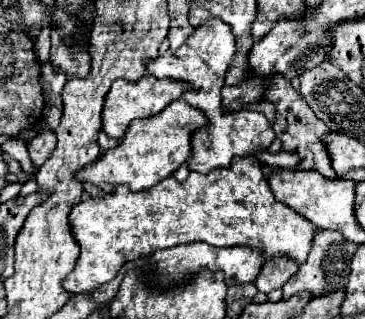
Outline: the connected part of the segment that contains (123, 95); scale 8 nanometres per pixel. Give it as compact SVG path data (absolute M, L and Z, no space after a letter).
M144 76L140 82L128 82L128 80L116 80L106 94L104 108L102 108L102 130L110 138L122 138L128 124L136 118L150 118L158 112L162 112L170 102L178 100L184 92L184 84L178 80L158 80L154 76Z

